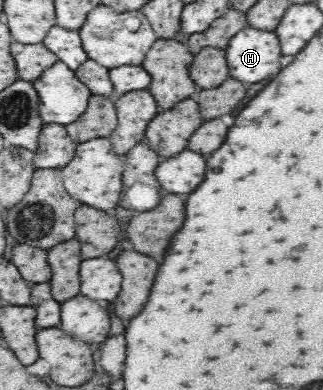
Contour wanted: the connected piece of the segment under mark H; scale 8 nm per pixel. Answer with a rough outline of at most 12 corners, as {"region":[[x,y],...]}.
{"region":[[245,28],[224,50],[231,76],[255,84],[281,70],[273,32]]}

